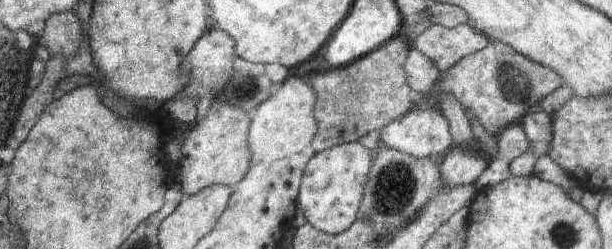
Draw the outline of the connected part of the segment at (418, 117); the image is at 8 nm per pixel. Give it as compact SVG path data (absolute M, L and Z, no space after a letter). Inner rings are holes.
M416 106L399 119L394 119L388 126L381 127L380 138L380 146L396 149L416 158L442 159L453 144L449 124L443 112L436 109L420 110Z

